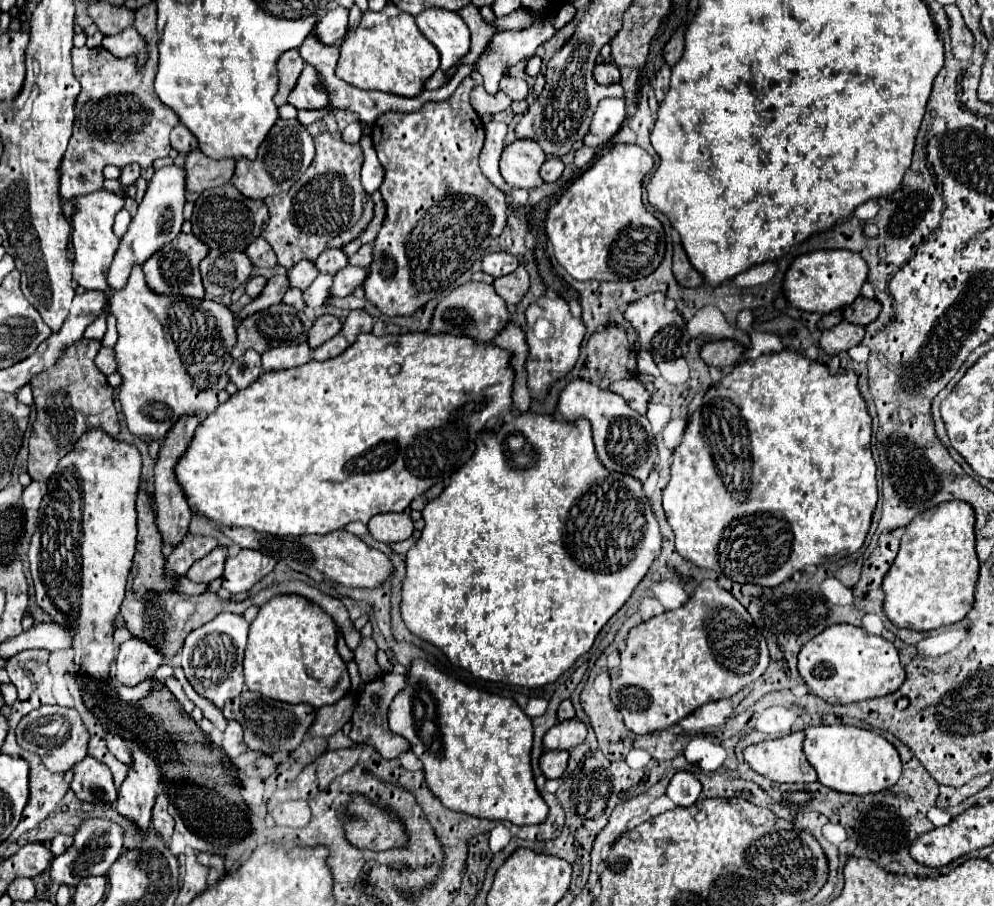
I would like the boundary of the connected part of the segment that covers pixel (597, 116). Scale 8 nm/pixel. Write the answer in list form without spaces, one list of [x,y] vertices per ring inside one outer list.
[[[602,99],[594,113],[590,131],[582,139],[588,147],[600,147],[608,143],[614,133],[620,129],[622,121],[626,119],[626,101],[624,99]]]

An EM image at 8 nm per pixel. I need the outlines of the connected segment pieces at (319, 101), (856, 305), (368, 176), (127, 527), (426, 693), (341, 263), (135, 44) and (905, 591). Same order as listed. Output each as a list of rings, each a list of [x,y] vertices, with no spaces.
[[[306,65],[294,93],[290,93],[290,105],[296,109],[324,109],[330,105],[328,91],[320,85],[320,75],[312,65]]]
[[[860,295],[854,303],[844,307],[844,319],[856,325],[868,325],[878,317],[880,307],[882,305],[876,299],[866,299],[864,295]]]
[[[370,137],[360,139],[362,151],[364,151],[364,165],[362,165],[362,185],[364,189],[378,189],[380,183],[384,181],[384,169],[374,153]]]
[[[100,427],[88,429],[74,449],[64,455],[48,479],[48,493],[42,499],[36,519],[36,531],[30,541],[30,571],[36,589],[38,605],[60,623],[60,619],[70,619],[78,629],[72,649],[76,651],[74,663],[80,665],[90,677],[106,679],[110,675],[110,663],[114,661],[114,617],[120,613],[120,605],[126,591],[126,579],[132,567],[134,547],[136,547],[136,493],[140,487],[142,459],[140,451],[116,437],[110,437]]]
[[[414,659],[406,675],[404,689],[388,707],[388,725],[390,731],[410,741],[412,751],[424,763],[424,775],[430,791],[444,807],[482,819],[510,821],[514,825],[538,825],[546,819],[548,809],[534,785],[530,769],[532,721],[514,699],[468,687],[462,681],[442,673],[432,663]]]
[[[334,247],[334,249],[326,249],[324,253],[320,253],[322,257],[316,259],[316,267],[320,271],[328,271],[328,273],[336,273],[338,269],[348,265],[348,257],[344,253],[342,247]]]
[[[134,27],[124,29],[118,35],[104,37],[102,47],[108,49],[114,57],[130,57],[130,55],[136,55],[139,70],[146,63],[146,53],[148,53],[146,47],[148,47],[148,43],[144,41],[144,37],[138,35],[138,31]]]
[[[948,501],[918,513],[906,525],[900,551],[882,579],[884,613],[896,627],[932,631],[968,615],[978,581],[974,521],[974,509],[966,501]]]

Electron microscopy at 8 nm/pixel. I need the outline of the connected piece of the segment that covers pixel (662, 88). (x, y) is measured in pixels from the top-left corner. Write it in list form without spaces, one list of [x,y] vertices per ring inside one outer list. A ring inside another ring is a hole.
[[[664,65],[664,67],[660,67],[660,71],[656,73],[656,79],[654,79],[654,83],[652,83],[658,101],[664,99],[666,91],[668,91],[668,83],[670,83],[670,67]]]

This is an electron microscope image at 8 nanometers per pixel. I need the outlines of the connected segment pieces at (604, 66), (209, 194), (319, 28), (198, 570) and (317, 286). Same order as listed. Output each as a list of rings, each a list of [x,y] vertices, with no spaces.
[[[600,63],[594,69],[594,79],[602,85],[610,85],[610,83],[618,83],[620,81],[620,71],[614,63]]]
[[[224,183],[220,187],[204,191],[194,201],[194,213],[192,213],[192,233],[210,249],[228,249],[228,251],[244,251],[250,241],[254,241],[264,225],[266,225],[268,209],[264,201],[248,199],[244,197],[232,183]]]
[[[332,7],[314,27],[314,37],[324,45],[336,45],[344,39],[348,29],[348,9]]]
[[[216,547],[206,557],[198,559],[186,573],[186,577],[194,583],[210,583],[212,579],[222,577],[222,565],[226,561],[226,549]]]
[[[318,273],[318,277],[314,279],[314,283],[304,291],[304,303],[308,307],[320,307],[328,295],[330,295],[330,281],[332,281],[332,275],[328,273]]]

